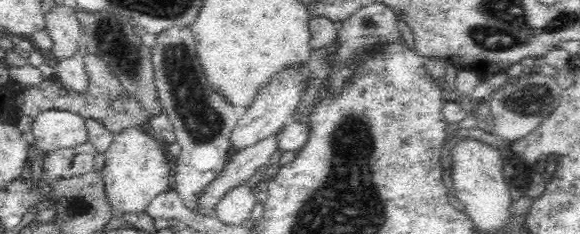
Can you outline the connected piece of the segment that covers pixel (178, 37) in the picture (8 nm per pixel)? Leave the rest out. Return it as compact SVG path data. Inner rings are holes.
M174 26L156 33L156 43L151 49L151 60L155 69L155 86L164 109L176 134L176 142L180 145L180 155L176 158L174 173L172 175L171 189L173 189L184 202L184 207L192 213L201 214L199 202L205 197L206 187L212 185L212 181L222 173L224 166L230 158L232 149L231 136L236 128L237 121L234 106L220 91L213 89L208 83L206 75L200 66L195 39L191 32L191 26Z

